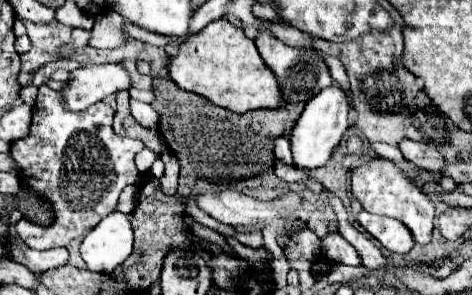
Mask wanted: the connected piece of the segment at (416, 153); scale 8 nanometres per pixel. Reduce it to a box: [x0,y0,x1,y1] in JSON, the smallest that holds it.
[399,140,447,172]

